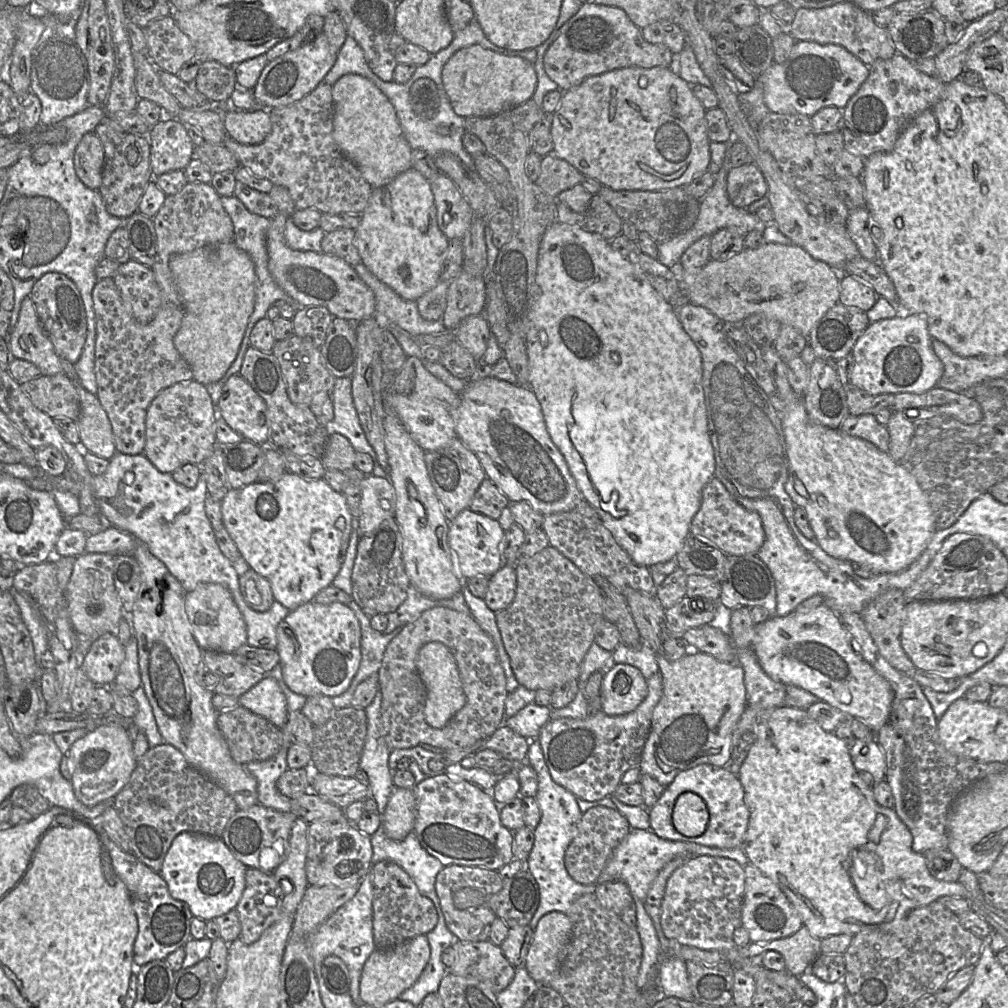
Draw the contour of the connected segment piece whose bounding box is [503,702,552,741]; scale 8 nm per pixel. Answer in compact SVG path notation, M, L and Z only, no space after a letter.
M533 702L514 716L506 718L503 724L531 741L538 738L541 729L550 720L551 709L550 706L539 706Z

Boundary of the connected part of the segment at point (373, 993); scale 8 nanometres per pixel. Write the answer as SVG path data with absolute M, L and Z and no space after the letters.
M418 935L388 949L376 949L364 964L360 980L360 1000L366 1005L381 1007L397 1000L420 977L430 959L430 945L426 935Z

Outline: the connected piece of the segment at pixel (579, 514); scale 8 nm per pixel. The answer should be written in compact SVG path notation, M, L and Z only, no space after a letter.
M585 500L574 509L544 516L542 528L549 543L590 577L601 575L620 591L631 587L648 595L656 595L649 567L636 564L604 526L596 510Z

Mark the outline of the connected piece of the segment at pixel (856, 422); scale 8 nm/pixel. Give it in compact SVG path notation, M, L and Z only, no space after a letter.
M848 415L840 425L848 435L867 440L883 452L889 450L890 436L886 426L880 424L875 415Z

